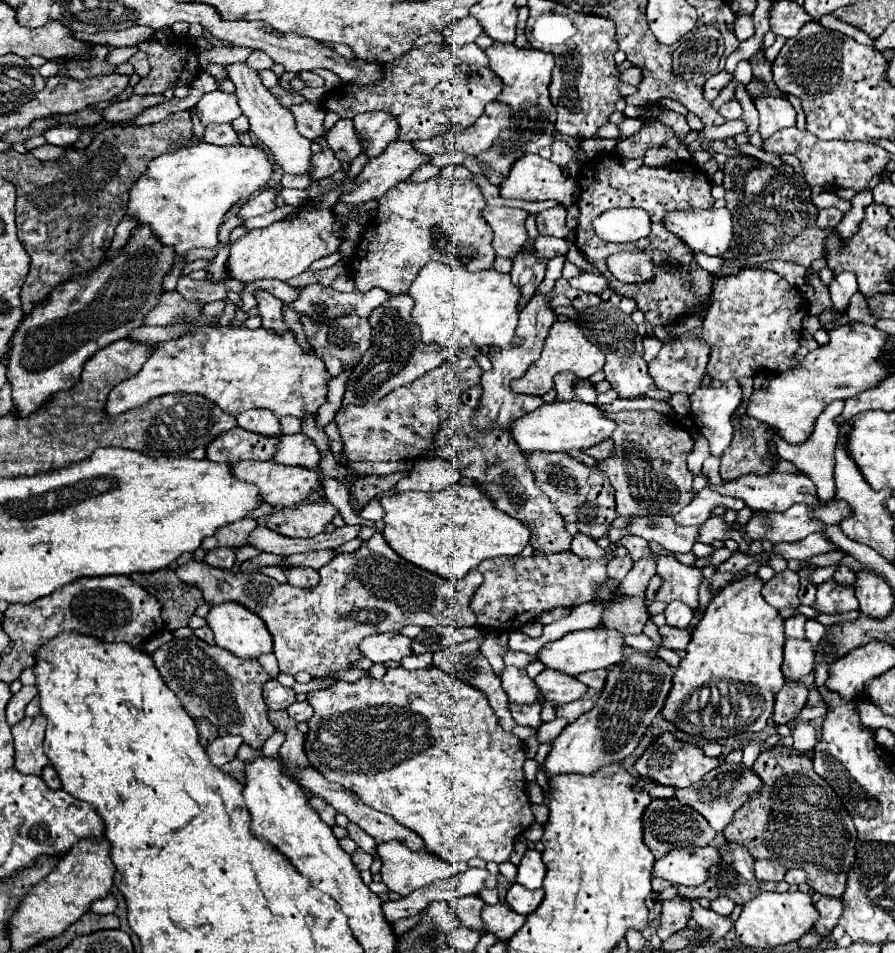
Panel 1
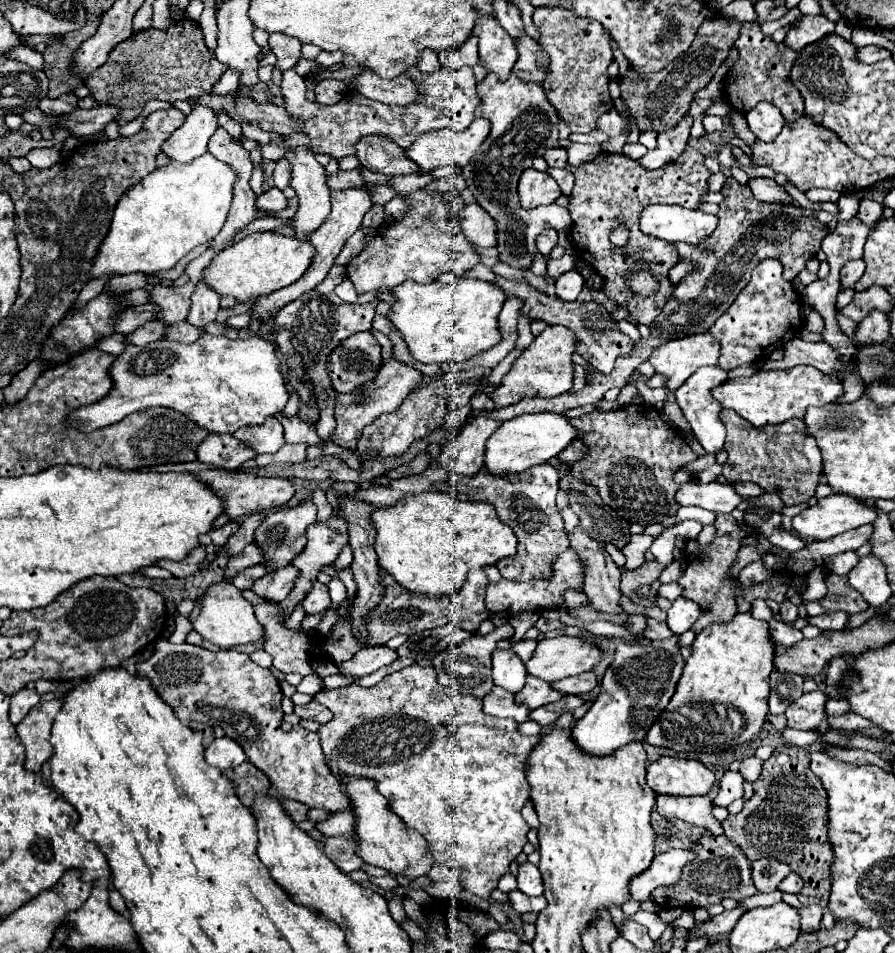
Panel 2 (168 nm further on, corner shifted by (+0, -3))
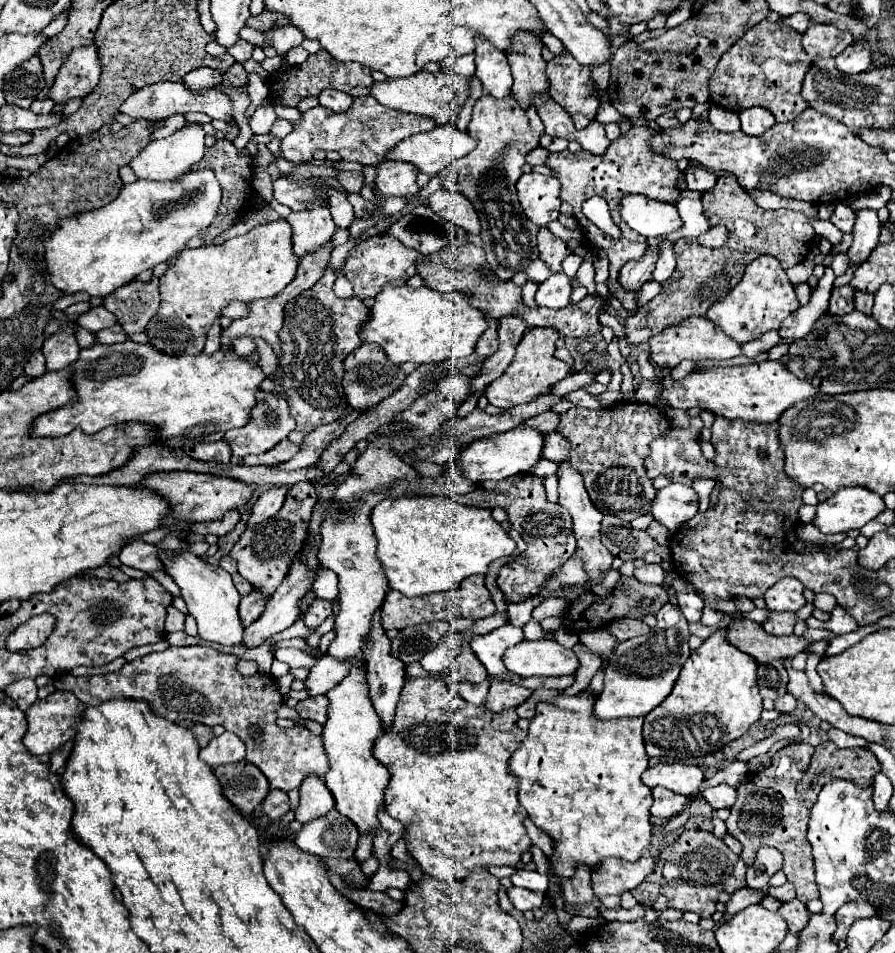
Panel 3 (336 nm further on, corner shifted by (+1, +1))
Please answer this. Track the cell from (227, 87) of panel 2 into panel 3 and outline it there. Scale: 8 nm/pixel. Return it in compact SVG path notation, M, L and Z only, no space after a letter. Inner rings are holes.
M241 40L239 44L235 44L235 46L231 46L229 50L227 50L233 58L235 58L235 62L239 62L239 64L243 64L243 62L247 62L249 58L251 58L251 52L253 52L253 44L249 44L249 42L245 42L245 40Z

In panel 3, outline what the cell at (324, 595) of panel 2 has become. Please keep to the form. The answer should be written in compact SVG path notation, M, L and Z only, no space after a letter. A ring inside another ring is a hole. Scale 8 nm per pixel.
M315 598L309 604L309 608L303 612L303 622L309 628L317 628L329 614L331 614L331 602L323 600L323 598Z

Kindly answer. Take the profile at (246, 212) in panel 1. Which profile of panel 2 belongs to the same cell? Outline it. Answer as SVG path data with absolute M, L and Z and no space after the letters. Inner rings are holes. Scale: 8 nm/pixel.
M270 188L268 192L264 192L262 196L256 198L256 204L258 204L262 210L278 212L278 210L284 210L284 208L288 206L288 198L284 196L282 190L278 190L278 188Z

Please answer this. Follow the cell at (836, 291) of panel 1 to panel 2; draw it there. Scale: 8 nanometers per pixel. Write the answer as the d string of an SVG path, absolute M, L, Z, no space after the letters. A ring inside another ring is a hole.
M850 260L848 264L844 264L844 268L840 270L840 280L842 280L842 290L844 288L852 288L858 278L864 274L864 260Z

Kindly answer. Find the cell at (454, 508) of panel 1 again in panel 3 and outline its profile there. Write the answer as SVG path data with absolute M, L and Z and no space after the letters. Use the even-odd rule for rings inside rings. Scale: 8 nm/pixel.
M425 494L415 498L401 496L397 500L385 498L371 510L371 524L377 538L377 560L383 564L389 586L409 598L431 592L457 590L461 580L471 574L485 574L489 562L507 558L517 550L517 542L501 528L499 522L495 522L489 508L463 506L439 494Z

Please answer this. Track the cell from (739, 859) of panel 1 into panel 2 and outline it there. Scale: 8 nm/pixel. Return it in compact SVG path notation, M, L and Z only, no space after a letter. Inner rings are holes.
M702 836L698 842L690 844L690 850L696 852L696 856L684 866L678 884L660 886L650 896L662 910L672 910L674 906L682 910L706 908L712 904L720 904L724 898L734 898L736 902L740 902L758 892L752 882L752 862L726 836Z

